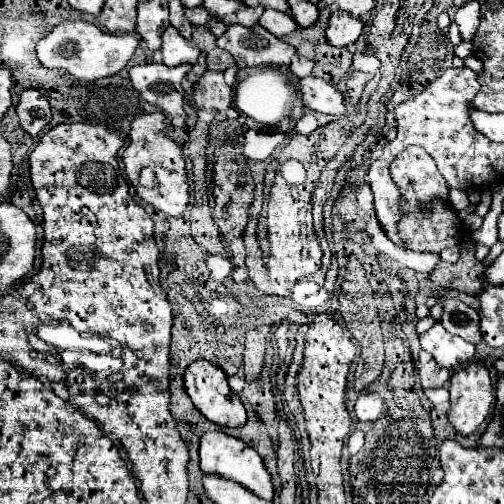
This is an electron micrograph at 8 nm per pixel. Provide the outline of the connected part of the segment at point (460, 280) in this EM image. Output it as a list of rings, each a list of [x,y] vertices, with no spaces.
[[[461,250],[461,258],[455,264],[441,260],[431,272],[431,280],[435,286],[445,290],[477,294],[481,290],[483,272],[485,272],[485,266],[475,258],[475,252]]]

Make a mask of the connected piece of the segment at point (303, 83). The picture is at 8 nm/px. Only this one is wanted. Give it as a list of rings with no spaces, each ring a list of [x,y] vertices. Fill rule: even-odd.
[[[315,76],[301,78],[299,92],[303,104],[315,112],[331,114],[331,116],[343,116],[347,112],[343,94],[323,78],[315,78]]]

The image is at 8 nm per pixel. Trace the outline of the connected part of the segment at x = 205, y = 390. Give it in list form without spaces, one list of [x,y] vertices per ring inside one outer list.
[[[197,360],[197,362],[189,364],[189,368],[185,370],[185,376],[183,378],[185,378],[185,390],[187,390],[187,394],[191,396],[195,408],[207,420],[211,420],[211,422],[215,422],[219,426],[229,426],[229,428],[243,426],[247,422],[245,406],[241,402],[241,398],[231,392],[229,382],[227,382],[227,376],[225,376],[225,372],[219,366],[207,362],[207,360]]]

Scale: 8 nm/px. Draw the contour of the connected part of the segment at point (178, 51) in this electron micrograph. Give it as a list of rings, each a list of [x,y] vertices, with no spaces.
[[[169,26],[163,32],[163,62],[167,66],[179,66],[179,64],[195,64],[195,58],[199,58],[201,50],[195,48],[189,40],[185,40],[173,26]]]

